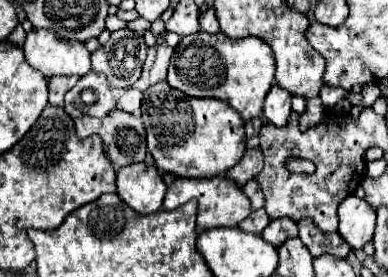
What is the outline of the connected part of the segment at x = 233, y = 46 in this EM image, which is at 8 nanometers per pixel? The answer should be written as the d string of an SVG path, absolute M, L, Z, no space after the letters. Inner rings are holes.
M198 32L196 40L190 42L190 36L182 36L178 46L174 48L170 68L168 68L168 84L186 96L200 96L200 98L218 98L228 102L234 110L240 112L244 120L250 120L254 116L260 116L262 102L268 94L268 90L274 84L274 54L270 54L270 46L262 42L260 38L226 38L222 32L208 34Z

